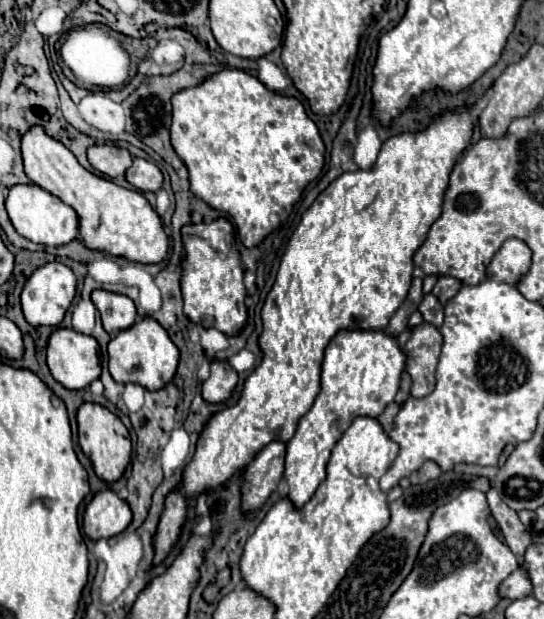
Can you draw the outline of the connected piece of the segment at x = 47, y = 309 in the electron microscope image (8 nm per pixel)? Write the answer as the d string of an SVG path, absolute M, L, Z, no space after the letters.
M48 262L40 266L28 280L22 290L22 310L26 320L32 326L58 326L64 320L68 306L76 296L76 276L62 262Z

